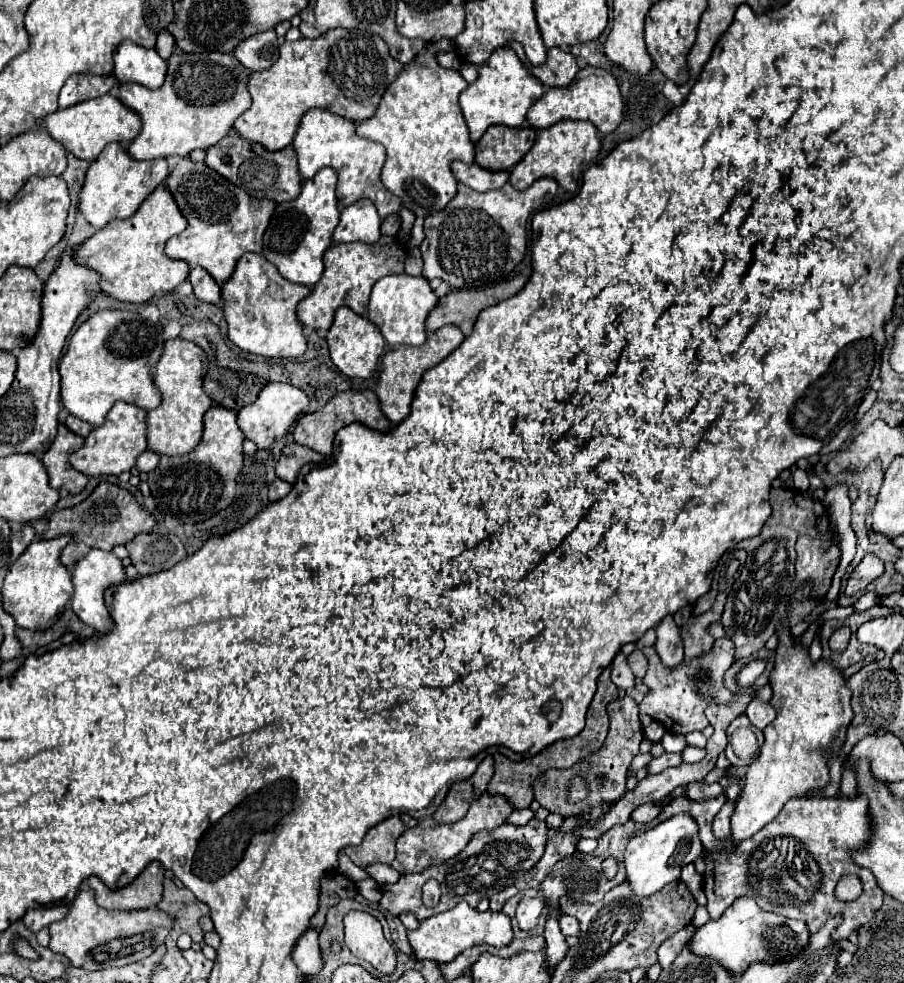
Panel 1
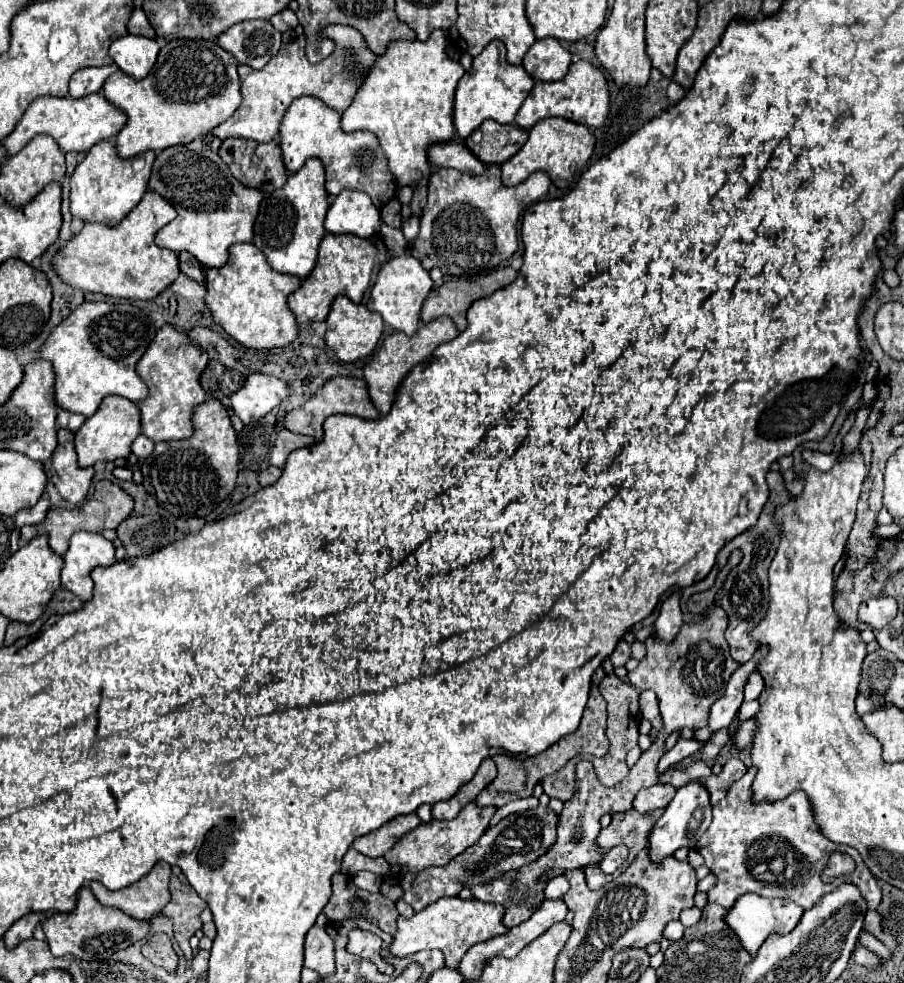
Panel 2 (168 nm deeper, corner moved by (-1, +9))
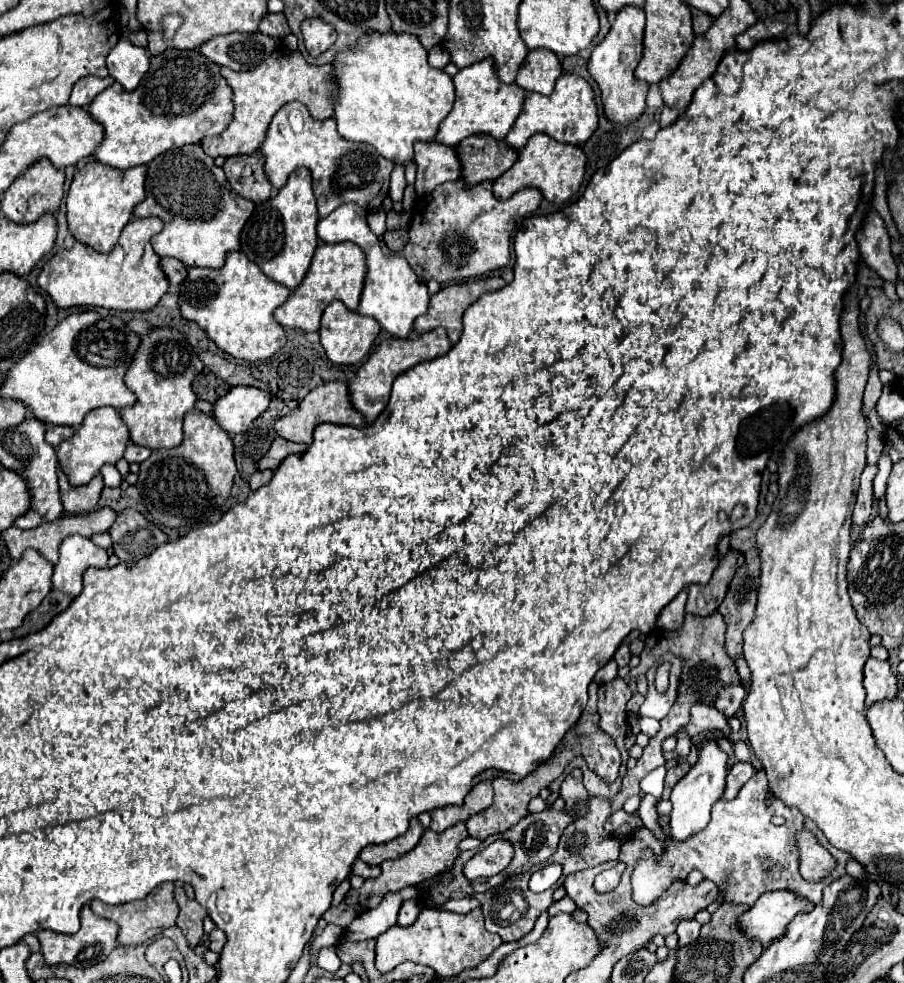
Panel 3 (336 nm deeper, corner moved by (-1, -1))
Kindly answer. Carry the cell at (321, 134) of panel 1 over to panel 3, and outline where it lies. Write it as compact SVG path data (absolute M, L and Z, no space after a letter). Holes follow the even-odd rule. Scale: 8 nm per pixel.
M287 102L275 112L275 118L267 128L265 140L259 150L263 154L265 174L271 186L277 190L283 188L287 176L295 168L303 166L311 172L319 218L327 216L345 202L355 202L367 212L373 212L381 206L383 198L389 192L389 174L393 170L393 162L377 154L369 144L345 140L337 132L333 118L315 120L299 102Z

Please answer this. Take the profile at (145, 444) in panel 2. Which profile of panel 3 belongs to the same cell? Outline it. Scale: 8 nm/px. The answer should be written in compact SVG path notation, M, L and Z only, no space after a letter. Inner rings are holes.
M129 444L129 446L127 446L127 450L125 450L125 454L123 454L123 458L125 458L129 464L131 464L131 462L141 464L143 460L147 460L147 458L149 458L149 454L151 454L151 450L149 450L149 448Z

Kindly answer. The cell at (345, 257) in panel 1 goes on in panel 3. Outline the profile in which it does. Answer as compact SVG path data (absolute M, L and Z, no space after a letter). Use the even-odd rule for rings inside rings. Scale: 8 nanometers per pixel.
M319 242L319 246L315 248L315 256L313 256L309 272L305 274L299 288L293 290L289 294L289 298L273 312L275 320L283 328L301 328L303 332L317 332L319 316L323 314L323 308L329 302L339 300L349 310L355 310L359 306L365 272L367 272L365 256L357 244L353 244L353 242L339 242L339 244Z

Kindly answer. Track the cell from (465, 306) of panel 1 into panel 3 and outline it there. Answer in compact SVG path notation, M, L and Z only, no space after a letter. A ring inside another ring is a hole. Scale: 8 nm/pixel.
M489 276L483 280L469 280L461 284L451 284L439 290L429 300L429 312L415 320L413 330L417 334L423 334L427 330L433 330L437 326L443 326L447 330L447 336L451 344L455 344L461 336L461 316L467 310L467 306L479 298L485 292L503 288L505 280L497 276Z

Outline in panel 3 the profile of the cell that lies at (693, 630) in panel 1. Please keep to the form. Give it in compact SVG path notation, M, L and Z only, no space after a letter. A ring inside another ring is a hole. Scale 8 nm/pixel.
M729 550L721 560L719 566L713 572L713 578L707 584L691 584L687 588L687 612L689 614L711 614L719 608L719 604L725 598L725 592L729 588L729 582L735 574L735 570L743 564L743 554L737 550Z

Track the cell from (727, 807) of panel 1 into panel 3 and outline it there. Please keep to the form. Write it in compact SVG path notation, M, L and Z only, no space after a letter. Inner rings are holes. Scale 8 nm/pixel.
M757 772L737 794L737 798L725 802L717 800L711 808L711 820L705 830L689 836L687 840L679 842L671 836L669 830L669 816L659 816L659 826L665 832L667 842L667 858L665 864L671 874L671 882L687 880L687 874L691 870L699 870L705 878L713 880L721 888L723 900L735 900L737 904L753 906L755 900L769 892L769 890L793 890L817 904L821 900L823 888L835 880L835 876L841 876L845 872L845 864L851 858L849 854L837 850L827 842L823 832L815 826L813 820L805 818L797 808L789 808L781 804L773 792L767 786L765 772ZM773 816L783 816L785 822L781 826L775 826L771 822ZM809 830L817 836L819 844L831 852L831 856L837 860L837 866L827 874L821 882L807 882L799 874L799 852L795 846L795 832Z

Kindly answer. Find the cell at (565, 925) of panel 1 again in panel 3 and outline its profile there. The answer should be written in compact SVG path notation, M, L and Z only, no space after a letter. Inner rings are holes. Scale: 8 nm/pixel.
M565 896L565 898L561 898L561 900L557 900L557 902L553 902L553 906L549 908L549 916L555 916L555 914L559 914L559 912L573 912L577 906L575 906L575 902L569 898L569 896Z

